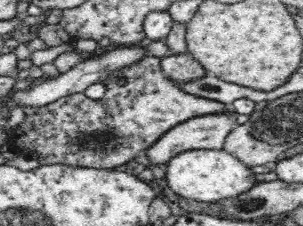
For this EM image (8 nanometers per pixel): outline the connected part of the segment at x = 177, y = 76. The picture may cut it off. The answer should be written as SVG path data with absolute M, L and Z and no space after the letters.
M188 52L160 58L160 69L176 85L201 80L207 75L206 70Z

